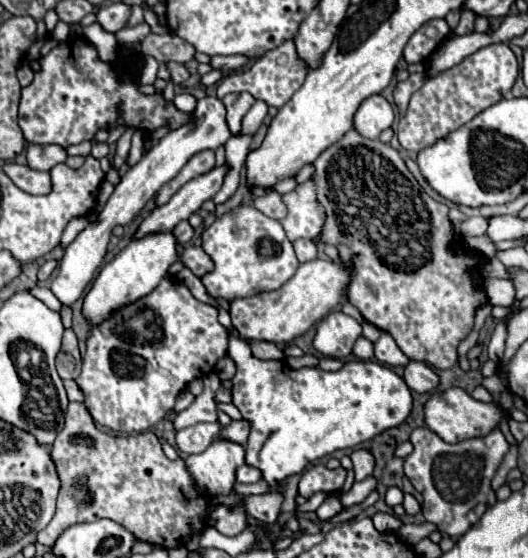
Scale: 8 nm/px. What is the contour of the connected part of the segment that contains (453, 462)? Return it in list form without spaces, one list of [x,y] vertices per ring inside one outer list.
[[[419,427],[419,429],[413,429],[409,441],[413,443],[413,451],[405,457],[405,475],[409,477],[413,487],[423,495],[423,515],[425,515],[425,519],[435,523],[441,533],[445,533],[449,537],[461,537],[473,525],[477,525],[477,521],[481,519],[481,515],[489,507],[493,507],[497,503],[495,491],[491,489],[491,479],[497,473],[505,453],[509,451],[507,439],[503,437],[503,433],[499,429],[493,429],[485,437],[475,437],[475,439],[461,441],[457,445],[449,445],[441,437],[437,437],[431,429]]]

